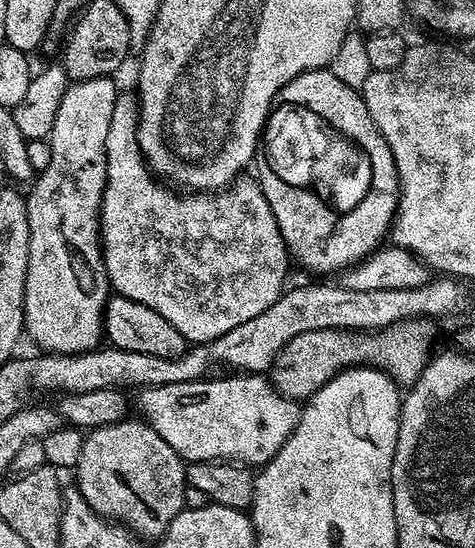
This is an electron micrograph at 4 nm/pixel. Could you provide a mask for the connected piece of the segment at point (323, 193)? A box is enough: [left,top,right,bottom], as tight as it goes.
[257,92,377,219]

